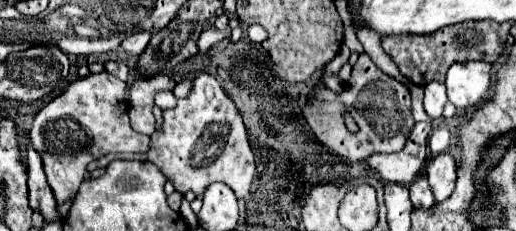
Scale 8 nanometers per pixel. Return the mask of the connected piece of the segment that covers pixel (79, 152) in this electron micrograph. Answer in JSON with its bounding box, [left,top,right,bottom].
[29,73,149,205]

